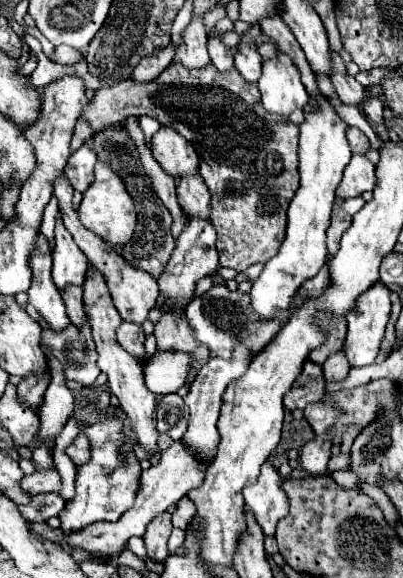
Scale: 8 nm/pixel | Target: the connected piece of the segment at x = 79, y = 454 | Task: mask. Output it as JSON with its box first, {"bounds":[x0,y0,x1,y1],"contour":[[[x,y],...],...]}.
{"bounds":[66,419,90,467],"contour":[[[82,419],[82,425],[80,425],[80,433],[76,435],[76,439],[66,447],[66,455],[72,459],[72,463],[76,467],[84,465],[90,461],[90,443],[88,443],[88,437],[84,435],[84,429],[88,427],[88,423]]]}

